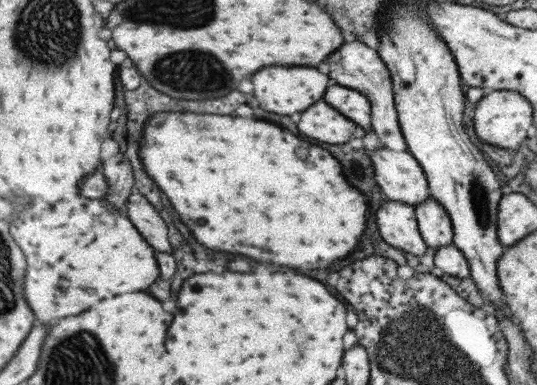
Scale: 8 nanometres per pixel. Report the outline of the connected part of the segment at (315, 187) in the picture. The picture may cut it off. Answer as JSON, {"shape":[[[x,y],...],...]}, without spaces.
{"shape":[[[163,112],[163,114],[151,114],[151,118],[147,118],[145,126],[143,126],[143,134],[138,140],[138,154],[142,162],[142,167],[147,176],[157,184],[157,188],[169,198],[173,210],[179,214],[181,222],[189,228],[189,232],[193,234],[193,238],[217,252],[237,252],[237,254],[245,254],[249,258],[255,260],[263,260],[263,262],[273,262],[273,264],[283,264],[283,266],[291,266],[291,268],[329,268],[329,264],[333,264],[335,260],[341,260],[358,245],[358,240],[362,237],[363,229],[367,224],[368,202],[367,197],[363,196],[363,192],[359,192],[358,188],[349,186],[341,174],[339,164],[335,162],[335,158],[327,152],[321,150],[317,146],[311,146],[299,138],[295,138],[291,132],[281,130],[279,126],[267,124],[267,122],[259,122],[259,120],[251,120],[251,118],[239,118],[239,116],[219,116],[219,114],[191,114],[191,112]]]}

